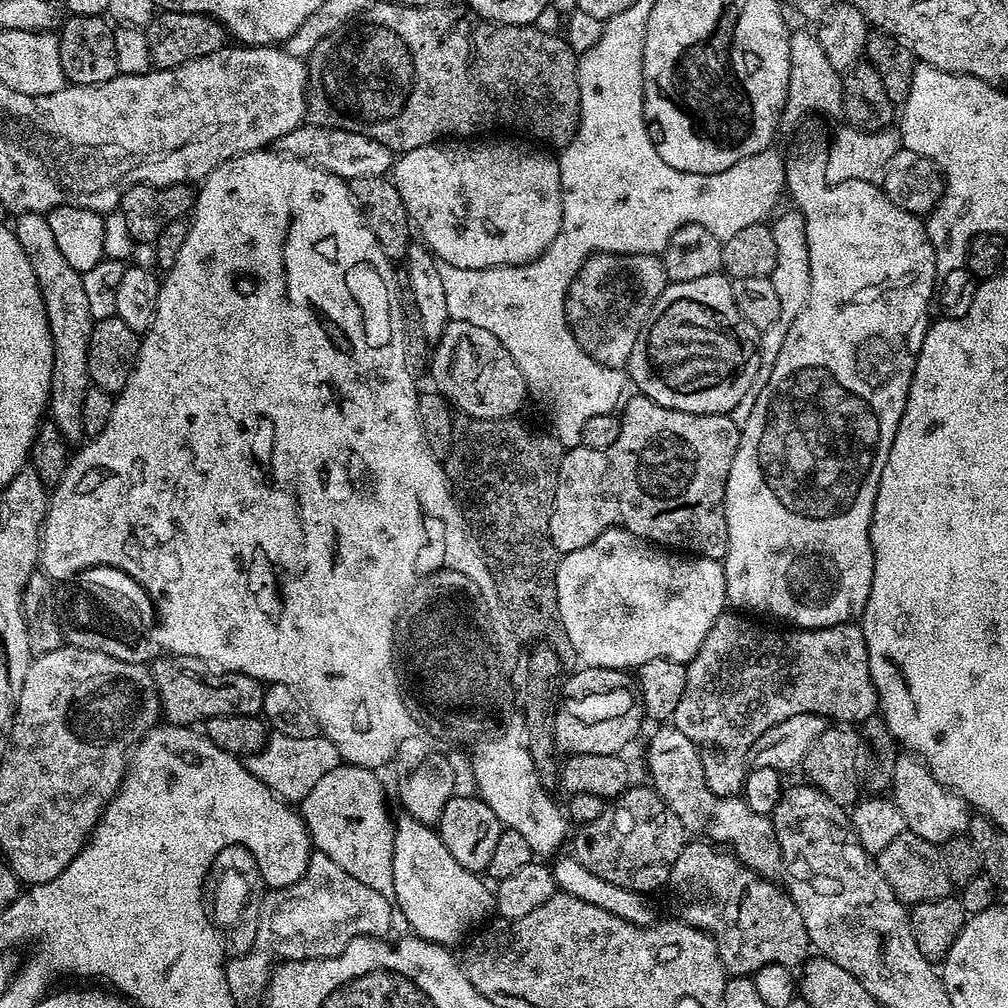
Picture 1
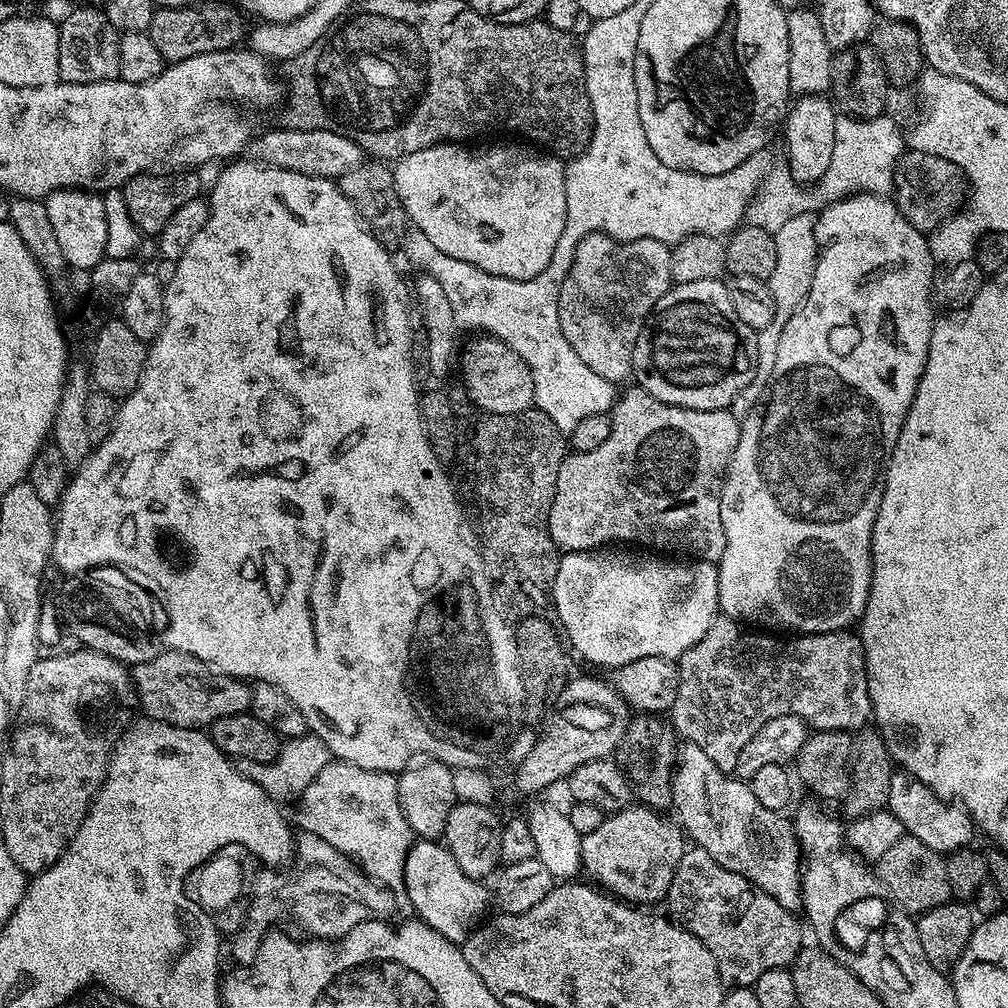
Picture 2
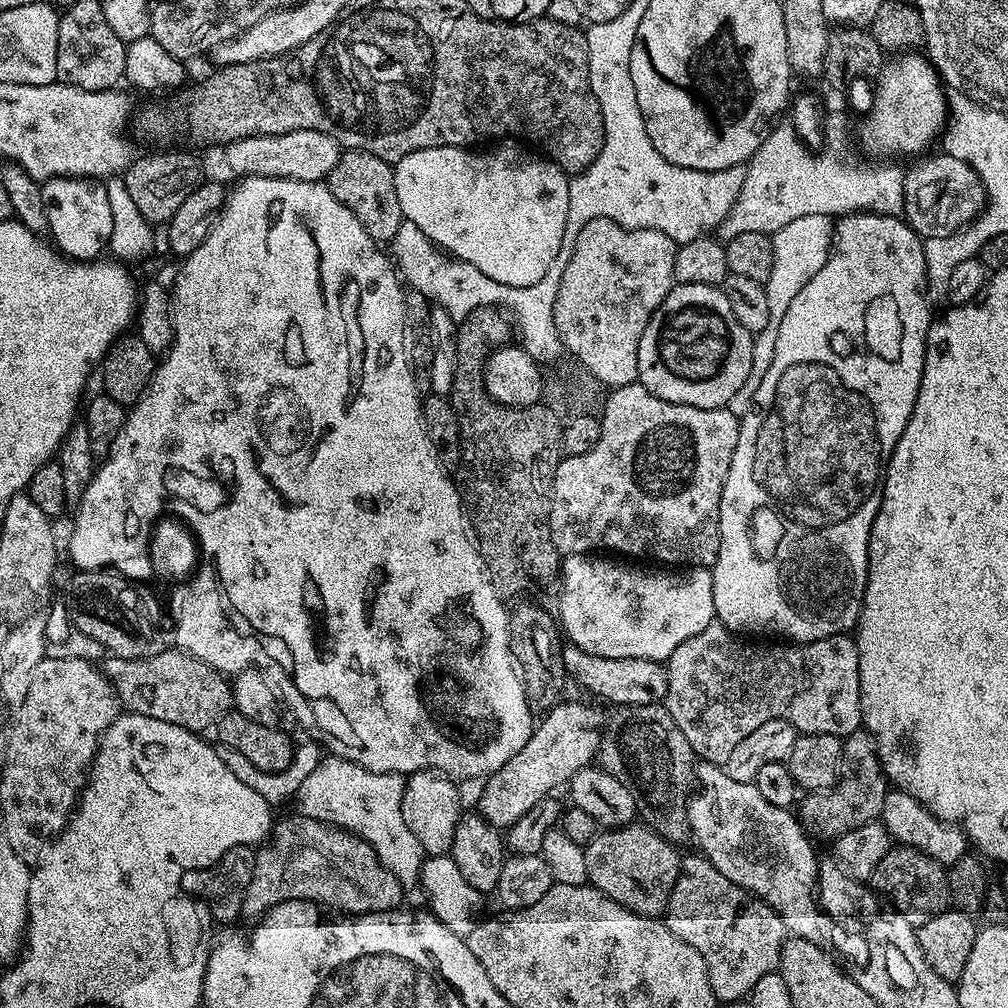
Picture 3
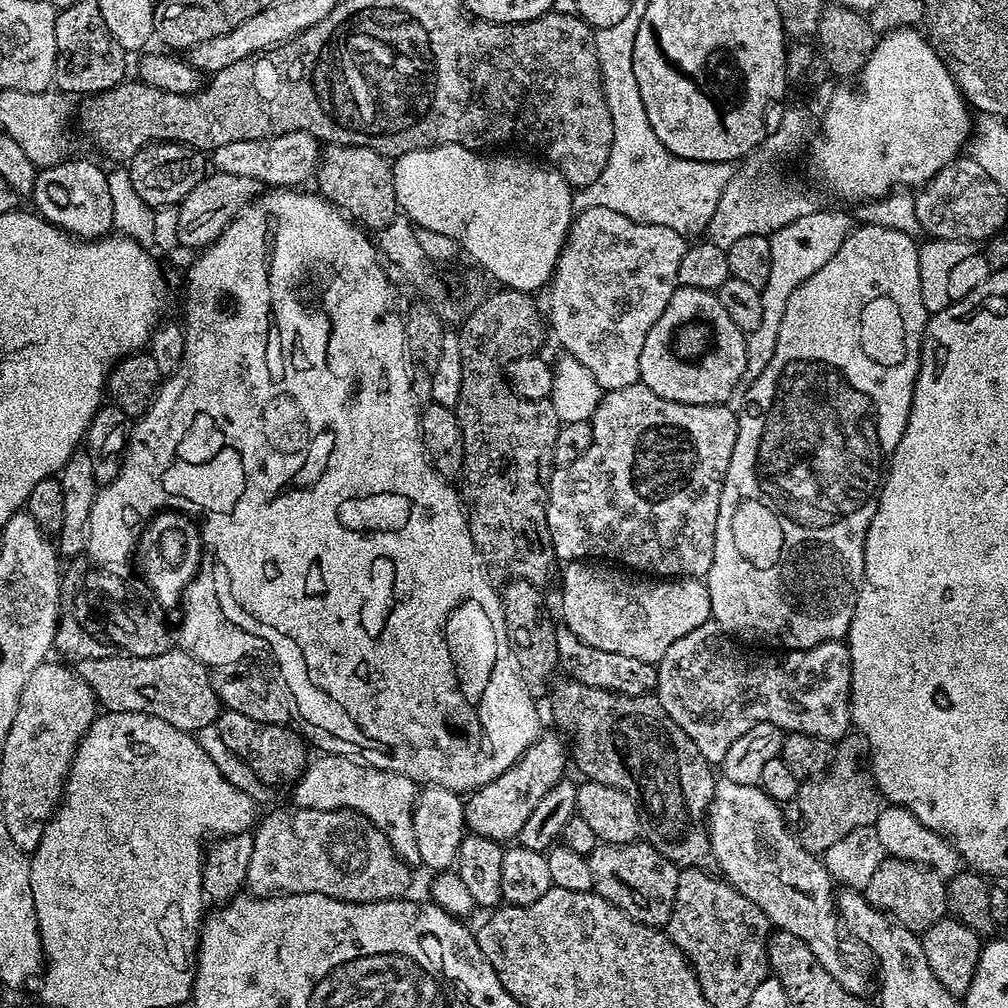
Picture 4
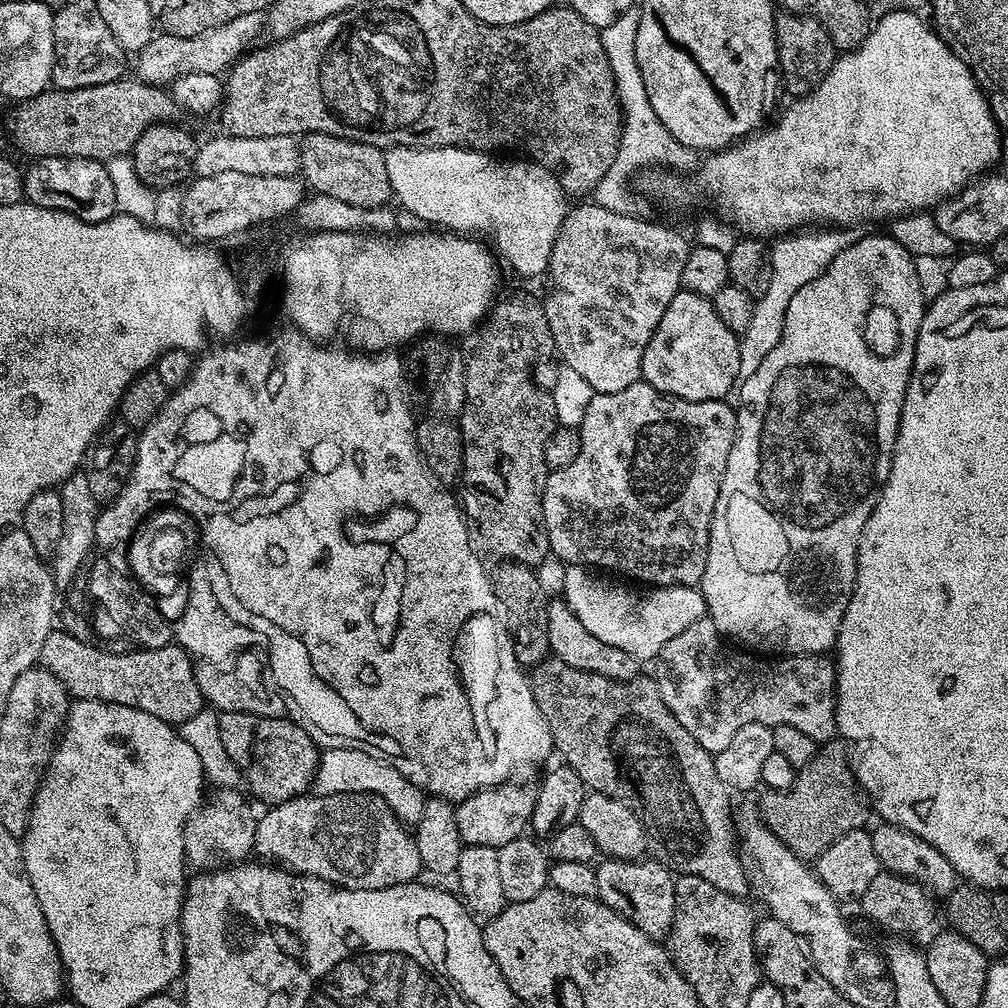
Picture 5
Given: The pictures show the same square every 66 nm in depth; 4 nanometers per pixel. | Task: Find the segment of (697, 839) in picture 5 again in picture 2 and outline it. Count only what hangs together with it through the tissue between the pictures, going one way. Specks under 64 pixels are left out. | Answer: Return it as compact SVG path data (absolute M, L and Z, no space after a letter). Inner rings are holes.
M640 714L629 719L628 730L618 749L618 763L634 789L635 799L649 808L664 810L672 802L672 773L678 740L673 729L660 720L663 719L652 714Z

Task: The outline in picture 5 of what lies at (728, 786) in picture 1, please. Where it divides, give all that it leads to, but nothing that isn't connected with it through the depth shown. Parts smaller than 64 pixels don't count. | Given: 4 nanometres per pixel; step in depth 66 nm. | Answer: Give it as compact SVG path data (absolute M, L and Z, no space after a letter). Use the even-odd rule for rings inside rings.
M705 618L686 626L682 634L670 638L670 642L662 646L660 655L654 660L654 679L662 702L670 706L670 714L674 714L674 718L678 718L678 722L682 722L682 726L686 726L686 730L694 734L694 738L706 751L715 754L726 750L734 734L738 734L738 730L742 730L742 726L747 724L789 724L802 730L802 734L810 734L810 738L817 742L837 739L836 662L831 655L761 658L759 655L727 646L732 647L720 635L714 622Z

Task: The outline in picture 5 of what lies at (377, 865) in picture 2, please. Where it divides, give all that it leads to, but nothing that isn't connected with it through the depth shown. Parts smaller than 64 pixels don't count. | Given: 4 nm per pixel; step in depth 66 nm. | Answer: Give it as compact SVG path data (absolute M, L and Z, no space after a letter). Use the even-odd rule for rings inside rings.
M325 748L320 753L316 777L312 780L311 791L317 796L363 792L385 800L387 809L404 826L415 826L422 818L426 793L414 782L410 782L384 760L374 758L362 750L353 748Z

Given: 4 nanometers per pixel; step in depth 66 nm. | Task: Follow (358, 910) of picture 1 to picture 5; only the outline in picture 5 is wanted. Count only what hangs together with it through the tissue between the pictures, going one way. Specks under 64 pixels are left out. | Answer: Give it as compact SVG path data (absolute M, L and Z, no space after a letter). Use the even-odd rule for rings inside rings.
M350 792L342 794L332 794L326 796L317 796L315 794L305 794L295 800L287 800L281 804L269 807L265 816L261 815L256 821L255 830L255 853L270 862L280 863L289 871L297 875L317 877L319 880L330 881L331 884L340 888L361 888L362 890L378 890L386 886L395 884L411 884L417 879L416 875L421 875L422 865L418 858L418 846L416 845L415 835L407 827L401 825L400 821L392 815L387 809L384 799L363 792Z

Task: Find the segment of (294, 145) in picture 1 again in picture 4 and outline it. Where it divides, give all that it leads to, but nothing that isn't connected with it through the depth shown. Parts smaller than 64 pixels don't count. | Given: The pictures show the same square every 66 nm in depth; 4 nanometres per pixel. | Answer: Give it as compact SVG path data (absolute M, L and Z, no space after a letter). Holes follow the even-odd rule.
M291 132L281 136L271 136L261 140L226 142L210 153L210 164L217 172L238 174L238 178L254 178L261 186L269 189L295 188L313 179L316 166L320 163L321 141L314 139L308 132Z

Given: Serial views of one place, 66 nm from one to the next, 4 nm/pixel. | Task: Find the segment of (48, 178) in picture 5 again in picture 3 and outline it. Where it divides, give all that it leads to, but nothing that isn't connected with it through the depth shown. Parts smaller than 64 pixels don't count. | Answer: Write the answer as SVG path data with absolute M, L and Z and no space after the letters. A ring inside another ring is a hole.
M59 176L40 184L48 222L47 231L55 247L71 260L87 262L97 259L108 248L114 221L110 215L110 194L99 179L87 176Z

